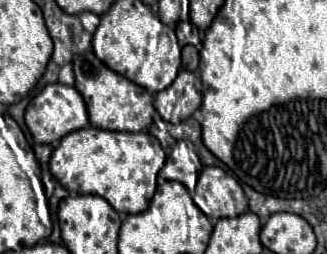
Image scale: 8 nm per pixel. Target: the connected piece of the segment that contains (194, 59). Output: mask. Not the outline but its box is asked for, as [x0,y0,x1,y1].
[183,45,199,71]

